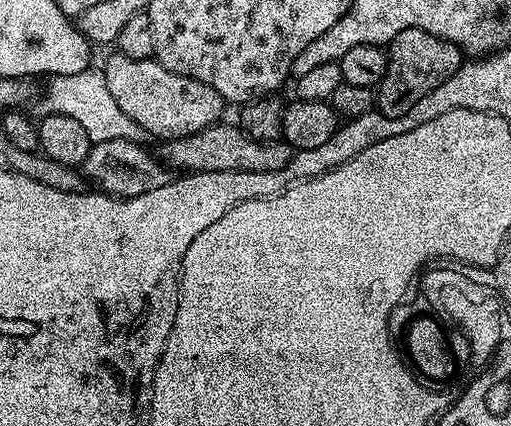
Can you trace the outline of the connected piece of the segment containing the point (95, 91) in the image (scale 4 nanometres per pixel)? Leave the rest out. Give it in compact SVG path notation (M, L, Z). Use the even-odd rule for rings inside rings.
M89 67L80 73L53 76L47 83L49 85L42 101L42 111L45 114L73 118L86 129L86 135L90 137L93 143L120 139L134 141L140 146L150 147L155 144L155 135L139 125L138 121L131 120L126 113L118 108L118 103L111 96L110 89L106 86L103 70Z

